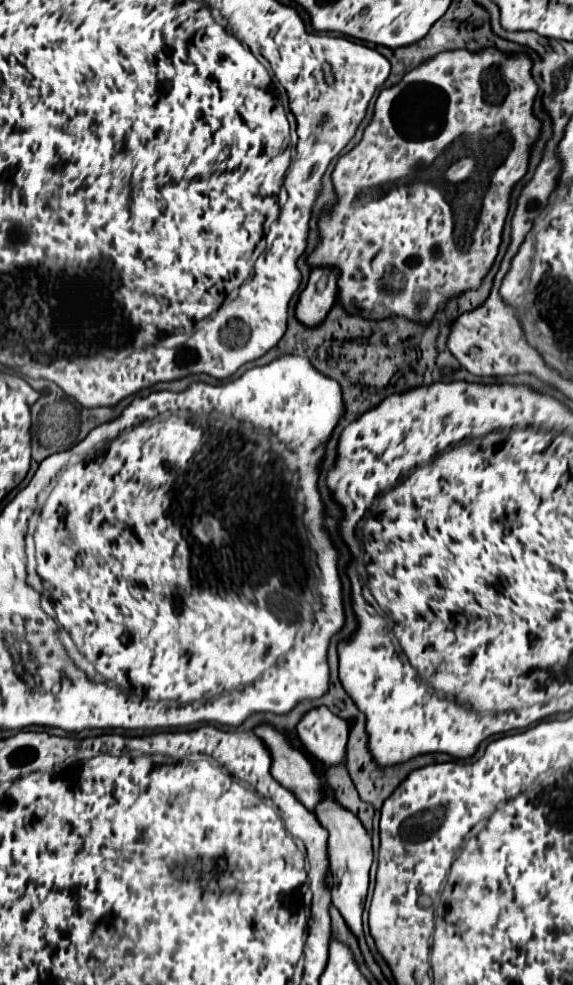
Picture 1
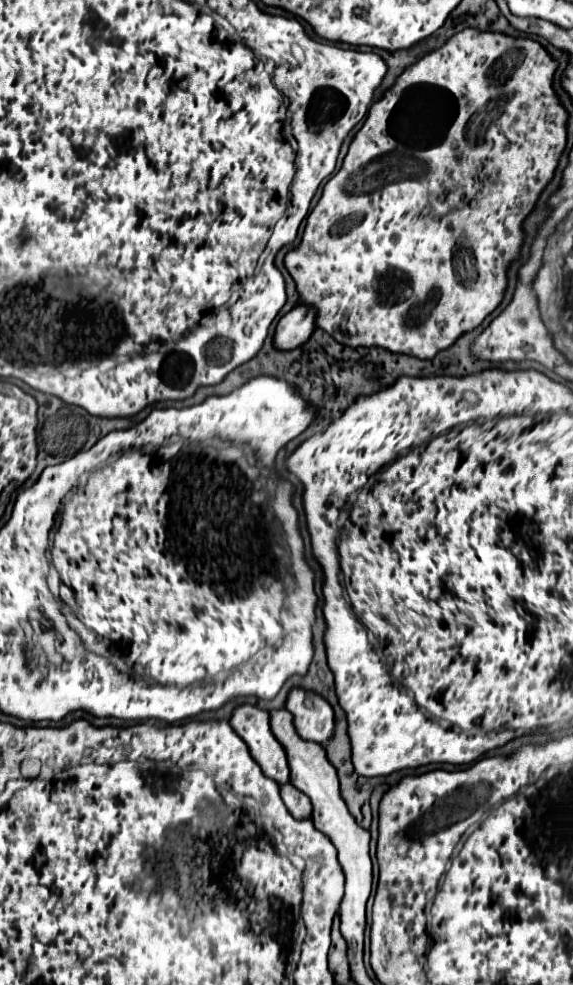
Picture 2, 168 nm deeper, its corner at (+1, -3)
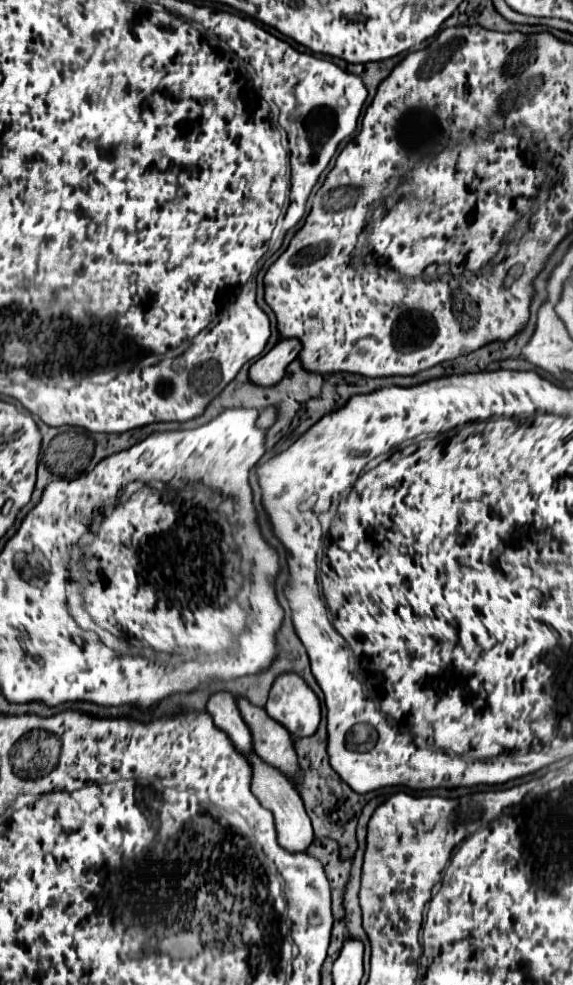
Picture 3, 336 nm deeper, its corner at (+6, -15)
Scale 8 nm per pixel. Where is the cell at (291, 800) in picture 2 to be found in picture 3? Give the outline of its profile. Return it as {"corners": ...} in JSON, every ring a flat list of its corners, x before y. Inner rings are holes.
{"corners":[[256,753,254,755,246,755,246,761,252,767,252,781,250,787,254,791,254,795,258,795,258,801,264,803,264,807,274,815,274,825,276,825,276,839,278,845,284,851,290,853,298,853,298,851,306,851,310,847,310,843,314,841,314,833,312,833,312,825,310,825,310,817,304,811,302,799,298,795,298,791,292,787,292,783,280,775,280,771,276,771,276,767,270,767,266,761,262,761]]}

